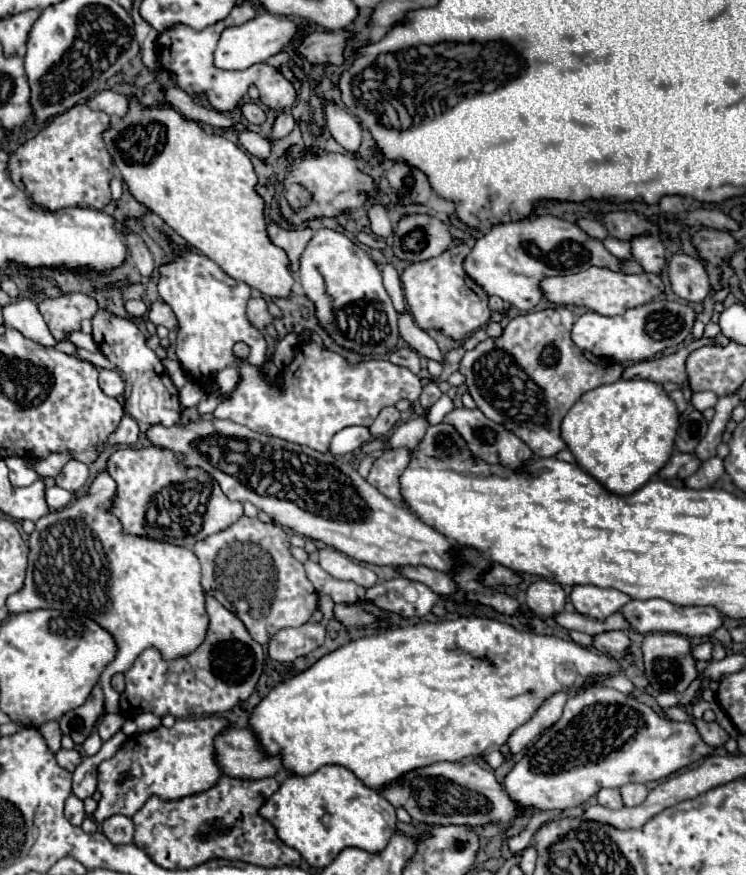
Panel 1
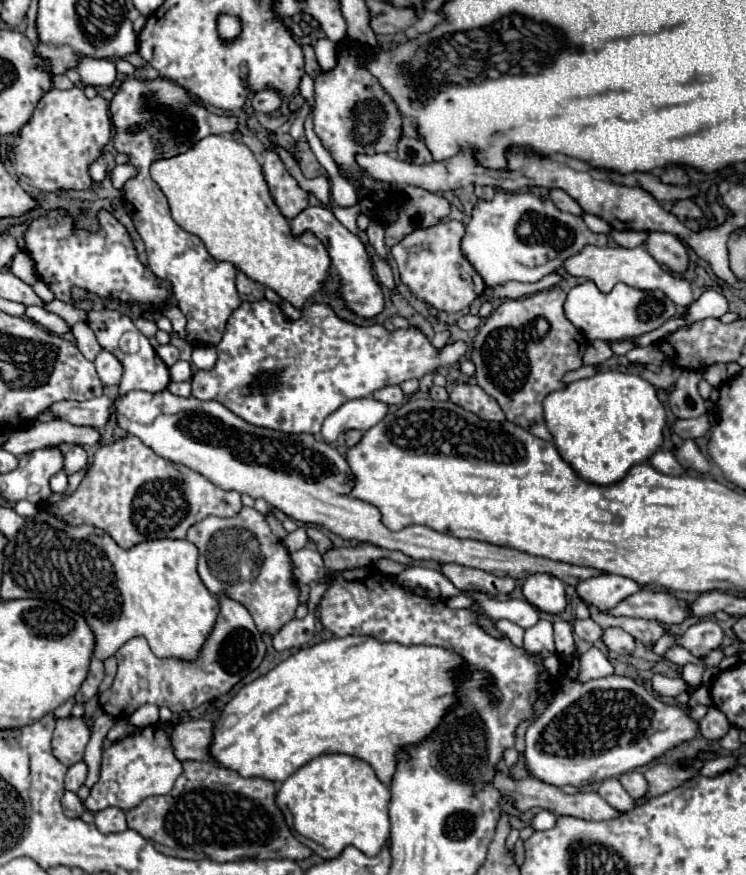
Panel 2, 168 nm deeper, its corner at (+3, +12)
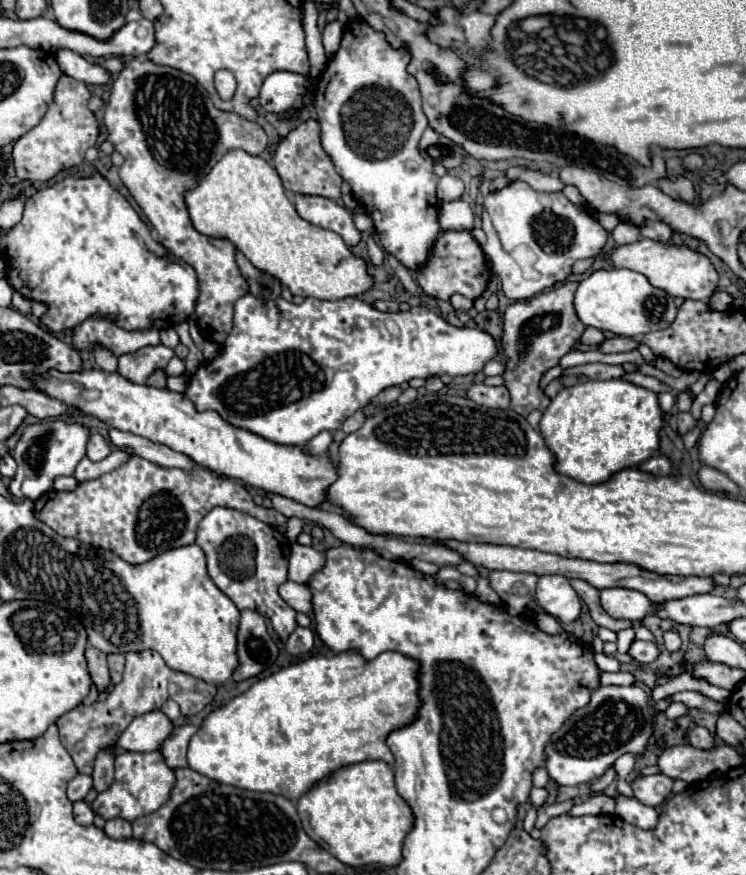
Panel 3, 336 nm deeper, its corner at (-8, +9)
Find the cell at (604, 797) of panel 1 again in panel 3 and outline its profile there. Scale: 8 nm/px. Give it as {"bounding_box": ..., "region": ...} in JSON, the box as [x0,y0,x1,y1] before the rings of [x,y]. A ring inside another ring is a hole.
{"bounding_box":[615,797,659,829],"region":[[[617,797],[617,807],[615,807],[615,815],[621,817],[623,821],[641,827],[641,829],[653,829],[657,827],[657,819],[659,813],[653,807],[647,807],[643,803],[639,803],[637,799],[627,799],[627,797]]]}

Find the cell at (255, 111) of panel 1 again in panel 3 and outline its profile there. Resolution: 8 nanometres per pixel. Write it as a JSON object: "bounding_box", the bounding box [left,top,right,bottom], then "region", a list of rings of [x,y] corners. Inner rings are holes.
{"bounding_box":[259,71,311,115],"region":[[[275,71],[271,73],[259,91],[259,103],[265,111],[281,115],[295,107],[297,99],[307,93],[311,87],[311,79],[291,71]]]}

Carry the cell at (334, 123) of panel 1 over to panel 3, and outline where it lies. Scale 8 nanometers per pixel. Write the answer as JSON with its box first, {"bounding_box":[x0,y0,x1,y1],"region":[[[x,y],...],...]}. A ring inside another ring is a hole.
{"bounding_box":[323,21,343,57],"region":[[[331,21],[331,23],[325,25],[325,29],[323,29],[323,47],[325,47],[327,57],[331,57],[339,49],[341,37],[343,37],[343,25],[339,21]]]}

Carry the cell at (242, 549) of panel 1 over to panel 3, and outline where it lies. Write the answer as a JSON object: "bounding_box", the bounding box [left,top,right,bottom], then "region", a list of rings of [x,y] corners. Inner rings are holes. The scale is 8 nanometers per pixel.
{"bounding_box":[195,507,297,641],"region":[[[215,507],[201,519],[195,543],[207,557],[207,569],[213,583],[237,605],[237,609],[261,613],[267,621],[267,627],[285,641],[297,627],[297,613],[277,593],[279,585],[287,581],[289,541],[285,535],[243,511]]]}

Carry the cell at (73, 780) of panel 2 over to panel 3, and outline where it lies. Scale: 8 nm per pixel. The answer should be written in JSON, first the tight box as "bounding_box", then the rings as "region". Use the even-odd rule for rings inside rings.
{"bounding_box":[67,775,93,803],"region":[[[77,775],[69,781],[67,785],[67,797],[75,803],[75,801],[83,801],[89,793],[89,789],[93,787],[93,781],[89,775]]]}

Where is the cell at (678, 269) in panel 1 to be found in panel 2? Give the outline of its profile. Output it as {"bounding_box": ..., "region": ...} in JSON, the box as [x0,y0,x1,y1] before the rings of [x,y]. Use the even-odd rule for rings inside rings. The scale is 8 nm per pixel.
{"bounding_box":[646,232,690,276],"region":[[[650,232],[646,240],[648,252],[656,258],[656,262],[664,264],[672,274],[682,276],[688,270],[690,258],[684,242],[668,232]]]}

